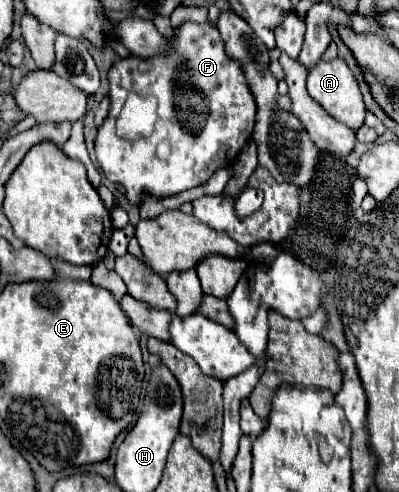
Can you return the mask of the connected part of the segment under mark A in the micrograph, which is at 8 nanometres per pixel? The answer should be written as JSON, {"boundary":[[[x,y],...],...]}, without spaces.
{"boundary":[[[335,58],[331,62],[319,62],[307,76],[307,92],[309,96],[323,106],[323,110],[335,118],[337,122],[345,124],[351,130],[357,130],[365,124],[365,104],[359,92],[359,86],[355,82],[355,78],[351,76],[351,70],[347,68],[347,64],[341,58]]]}

